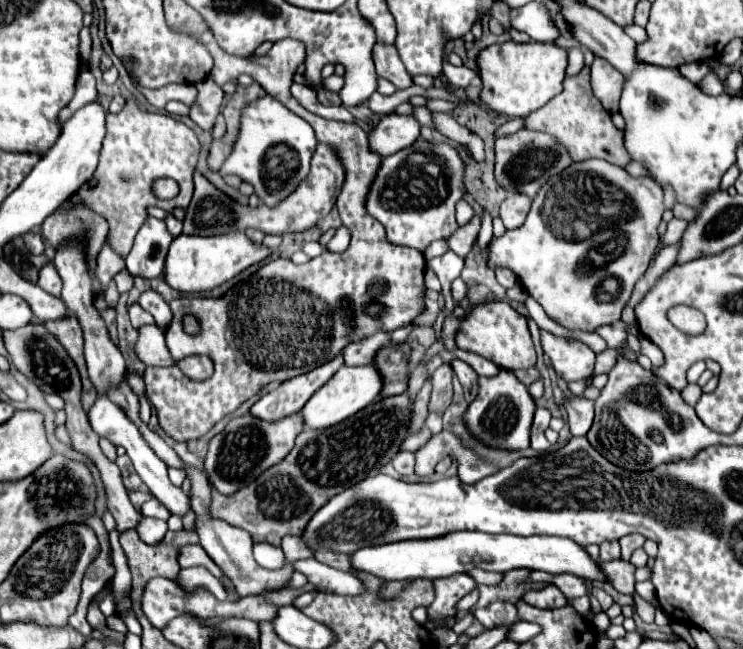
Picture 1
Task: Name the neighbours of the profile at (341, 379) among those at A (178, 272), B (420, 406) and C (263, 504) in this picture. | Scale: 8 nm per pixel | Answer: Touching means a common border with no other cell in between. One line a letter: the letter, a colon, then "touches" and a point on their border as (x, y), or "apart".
A: apart
B: apart
C: touches (344, 419)

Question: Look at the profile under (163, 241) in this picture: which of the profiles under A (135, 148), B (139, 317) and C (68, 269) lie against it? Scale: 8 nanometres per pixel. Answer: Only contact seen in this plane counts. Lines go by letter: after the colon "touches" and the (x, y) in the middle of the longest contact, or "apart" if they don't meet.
A: touches (135, 236)
B: apart
C: apart

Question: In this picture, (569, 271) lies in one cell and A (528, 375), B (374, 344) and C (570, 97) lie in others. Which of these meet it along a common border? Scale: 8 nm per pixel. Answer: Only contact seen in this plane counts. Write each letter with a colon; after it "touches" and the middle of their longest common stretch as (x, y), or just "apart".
A: apart
B: apart
C: touches (601, 159)

